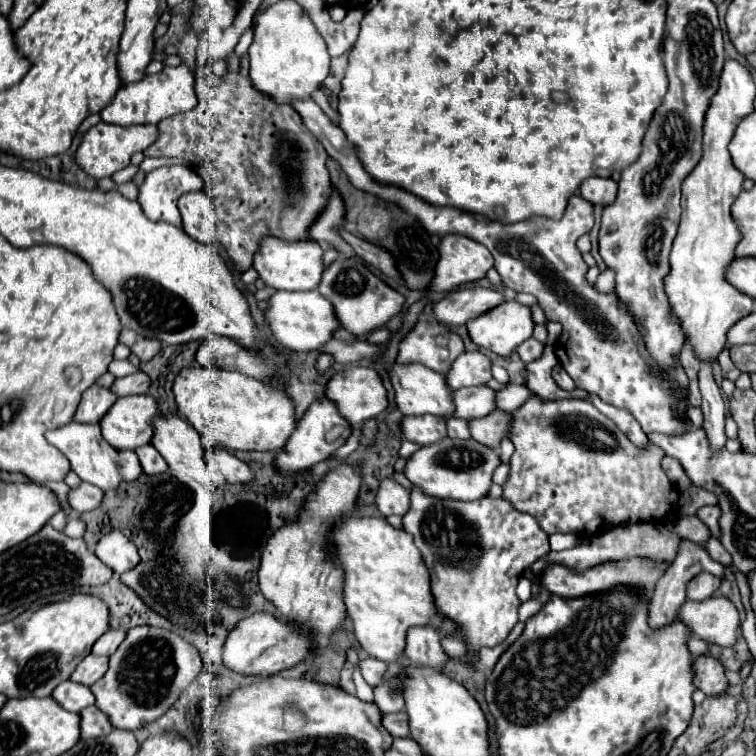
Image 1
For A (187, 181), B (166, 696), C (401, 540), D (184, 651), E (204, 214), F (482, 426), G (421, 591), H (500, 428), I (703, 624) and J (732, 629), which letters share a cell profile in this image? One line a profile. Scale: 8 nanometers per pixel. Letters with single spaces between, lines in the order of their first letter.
A
B D
C G
E
F H
I J

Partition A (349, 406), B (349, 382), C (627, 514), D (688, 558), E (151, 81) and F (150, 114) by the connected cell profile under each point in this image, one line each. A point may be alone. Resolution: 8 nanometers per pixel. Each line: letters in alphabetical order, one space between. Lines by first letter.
A B
C
D
E F

